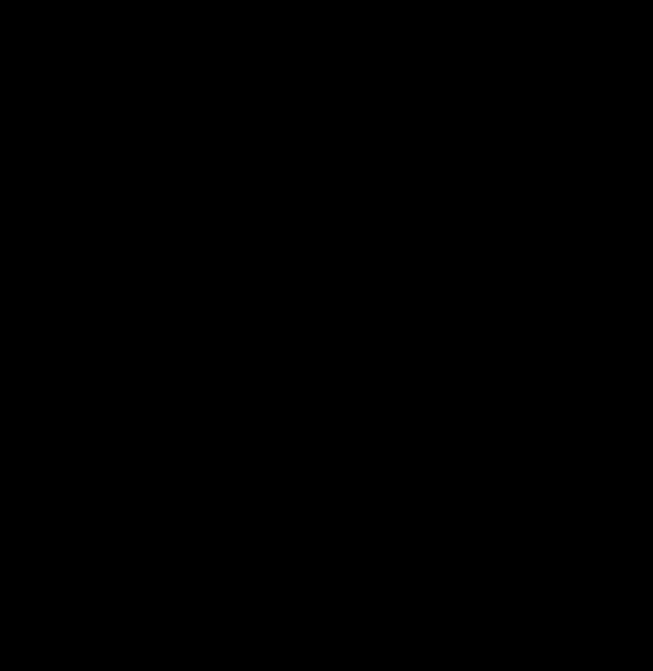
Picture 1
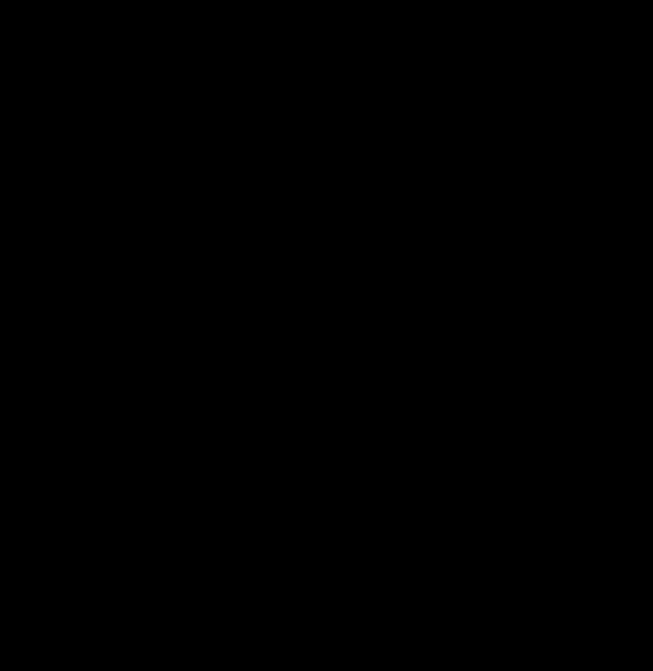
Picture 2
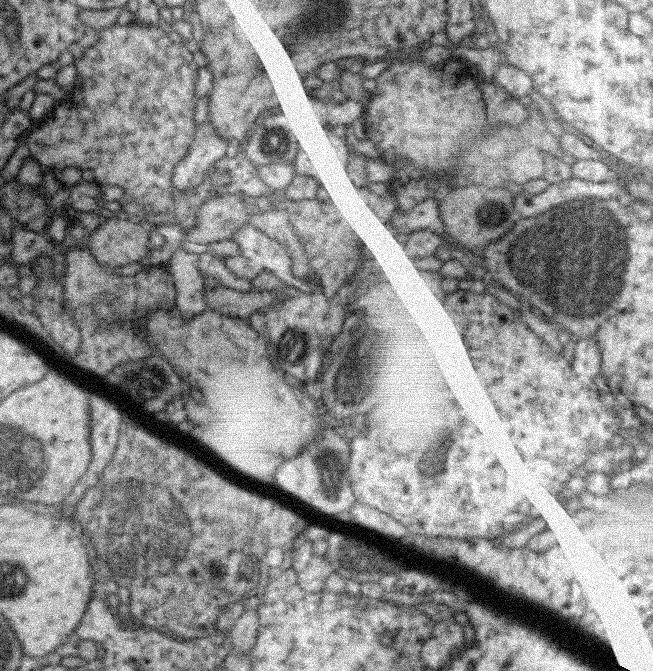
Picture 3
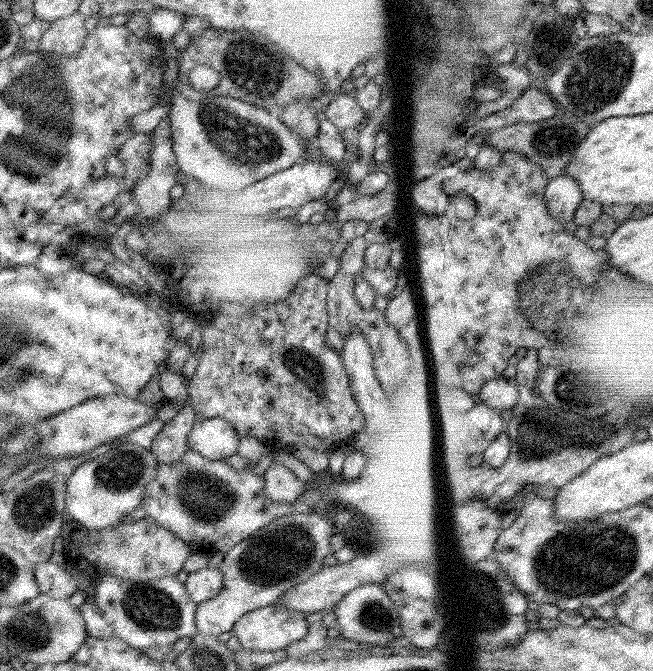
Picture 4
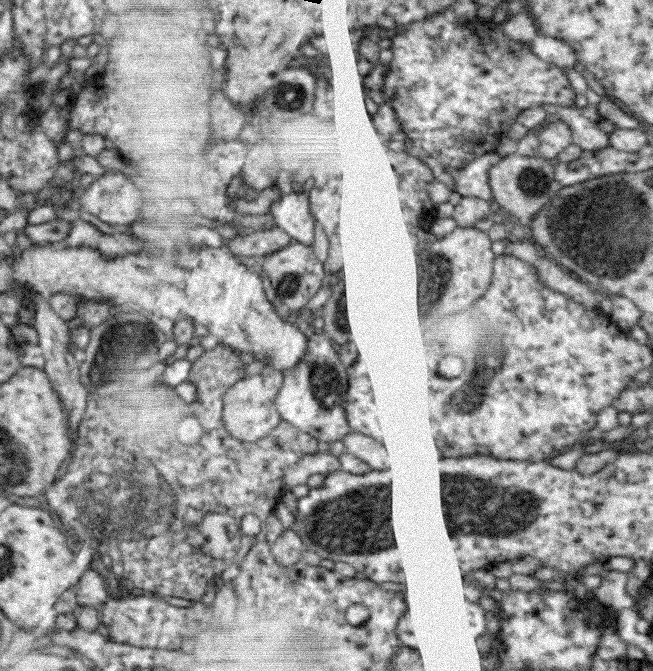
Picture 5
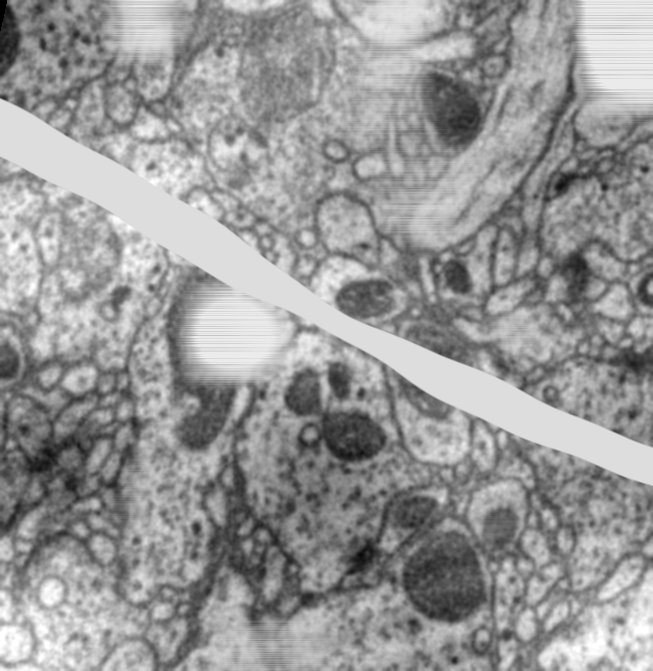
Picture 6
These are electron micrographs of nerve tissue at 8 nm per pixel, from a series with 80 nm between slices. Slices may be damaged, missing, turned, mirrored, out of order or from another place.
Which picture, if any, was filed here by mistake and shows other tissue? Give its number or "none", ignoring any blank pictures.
4

